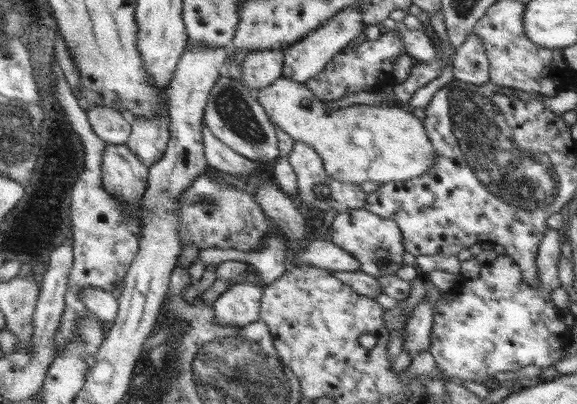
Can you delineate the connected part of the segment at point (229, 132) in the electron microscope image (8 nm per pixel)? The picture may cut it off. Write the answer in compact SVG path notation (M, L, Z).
M224 73L211 91L209 105L205 109L205 125L234 151L256 163L272 163L280 158L276 125L258 101L256 92L244 82Z

